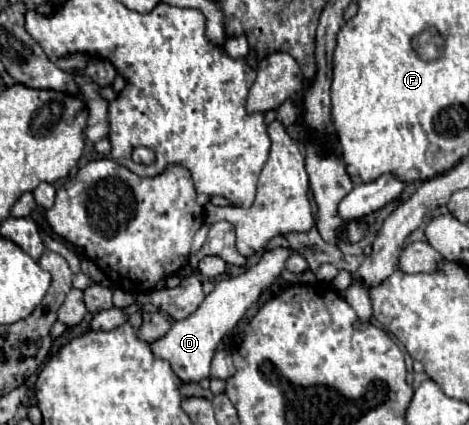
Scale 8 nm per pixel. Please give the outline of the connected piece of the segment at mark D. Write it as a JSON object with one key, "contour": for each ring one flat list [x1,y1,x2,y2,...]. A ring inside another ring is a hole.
{"contour":[[293,249,265,251,261,261,255,267,251,267,249,271,245,271,243,275,219,281,193,315,189,315,187,319,175,321,171,325,171,329,167,331,167,337,161,337,159,341,149,343,151,353,155,353,155,357,159,357,159,359,171,361,171,369,179,377,181,383,209,379,209,365,211,365,211,359,213,359,221,339,225,337,227,331,231,331,239,323,239,319,245,315,245,311,259,299,261,291,267,289,275,281,275,277,281,275,285,261,291,253,293,253]]}

